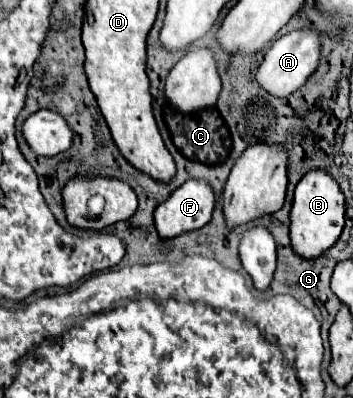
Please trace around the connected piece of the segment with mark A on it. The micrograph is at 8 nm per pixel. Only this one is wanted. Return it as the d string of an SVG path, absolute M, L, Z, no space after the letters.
M296 29L272 43L272 47L266 51L262 65L258 67L256 79L258 83L270 91L270 95L286 97L294 91L298 91L308 77L318 69L320 61L320 31L318 29Z

